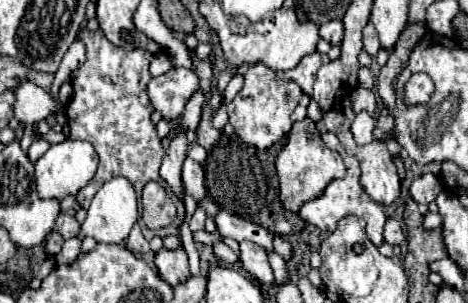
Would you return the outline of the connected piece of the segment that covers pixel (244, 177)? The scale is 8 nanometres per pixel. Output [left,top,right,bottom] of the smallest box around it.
[205,133,305,233]

